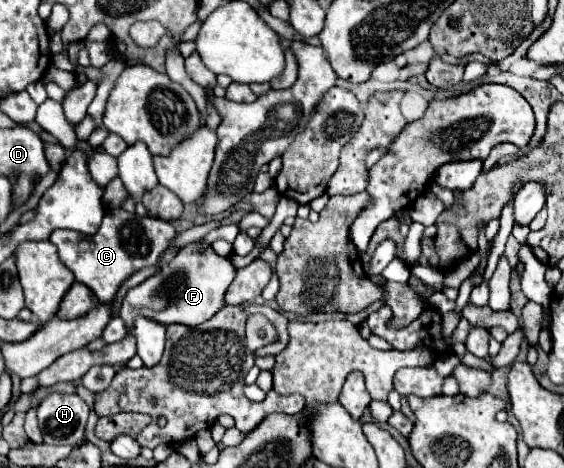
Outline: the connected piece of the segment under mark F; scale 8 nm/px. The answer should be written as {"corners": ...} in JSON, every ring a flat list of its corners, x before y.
{"corners":[[198,242,184,246,176,258,166,264,160,272,144,280,140,286,130,288,122,302,120,318,130,328,136,316,144,316,162,324,202,324,224,306,224,292,234,280,236,268,224,256,218,256,212,248,204,248]]}

